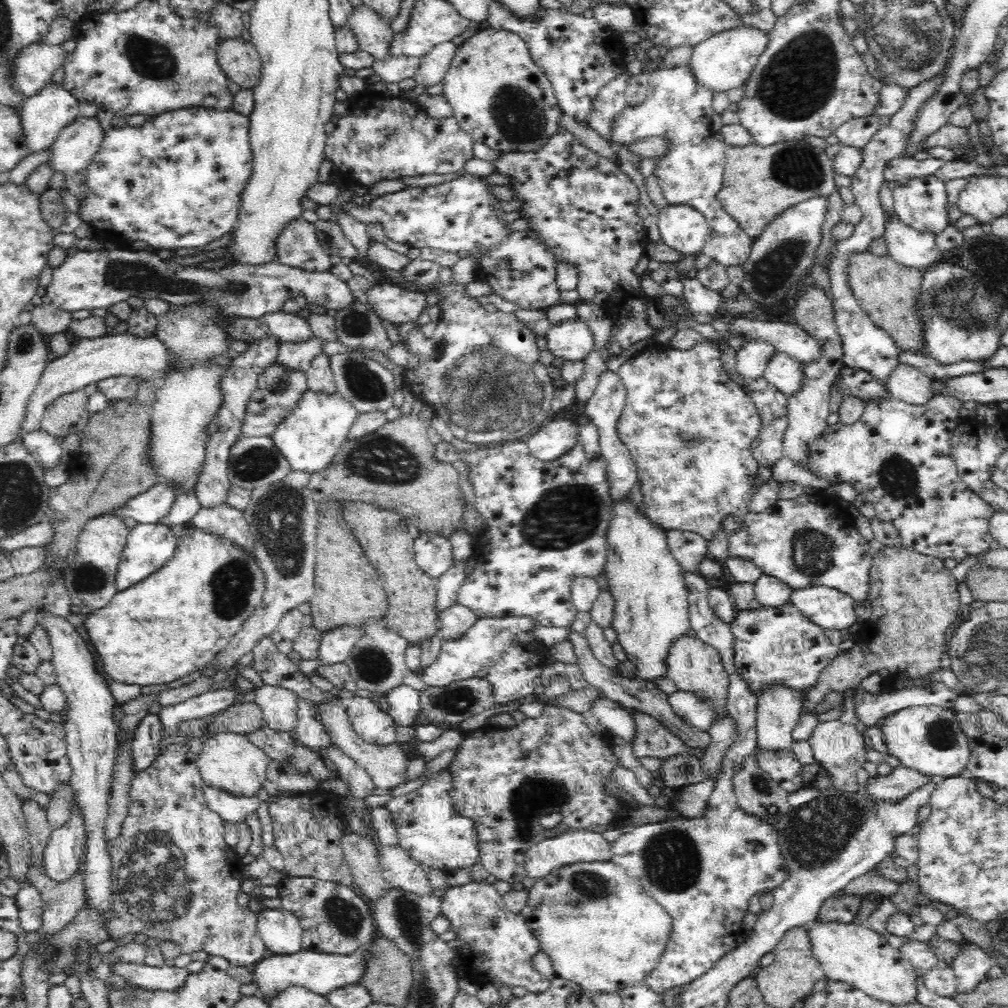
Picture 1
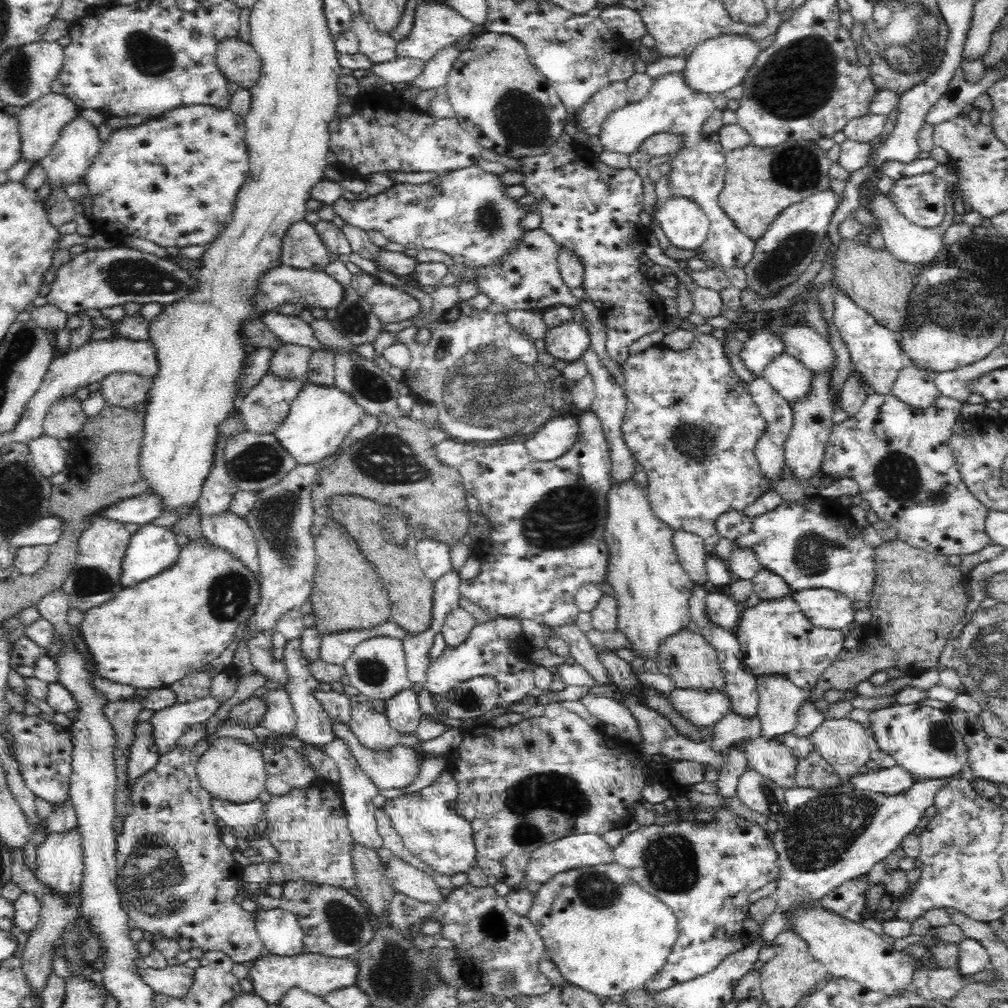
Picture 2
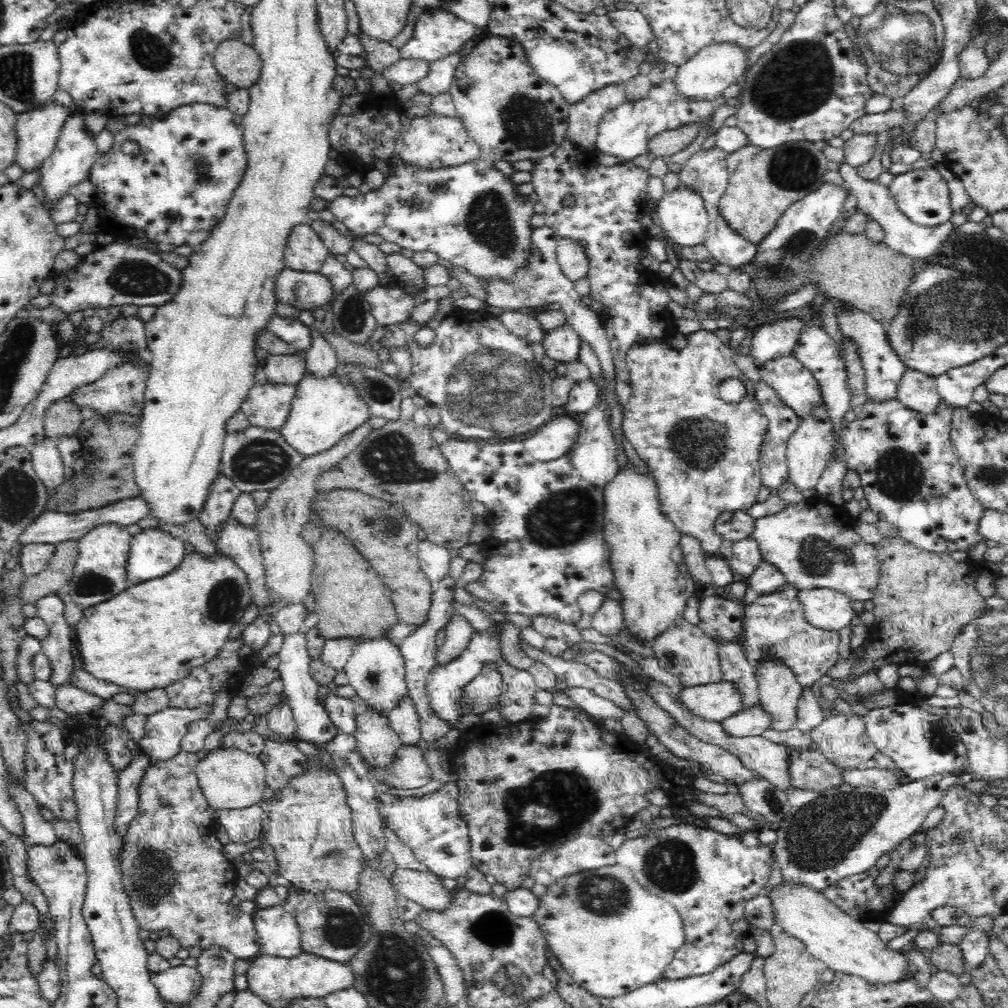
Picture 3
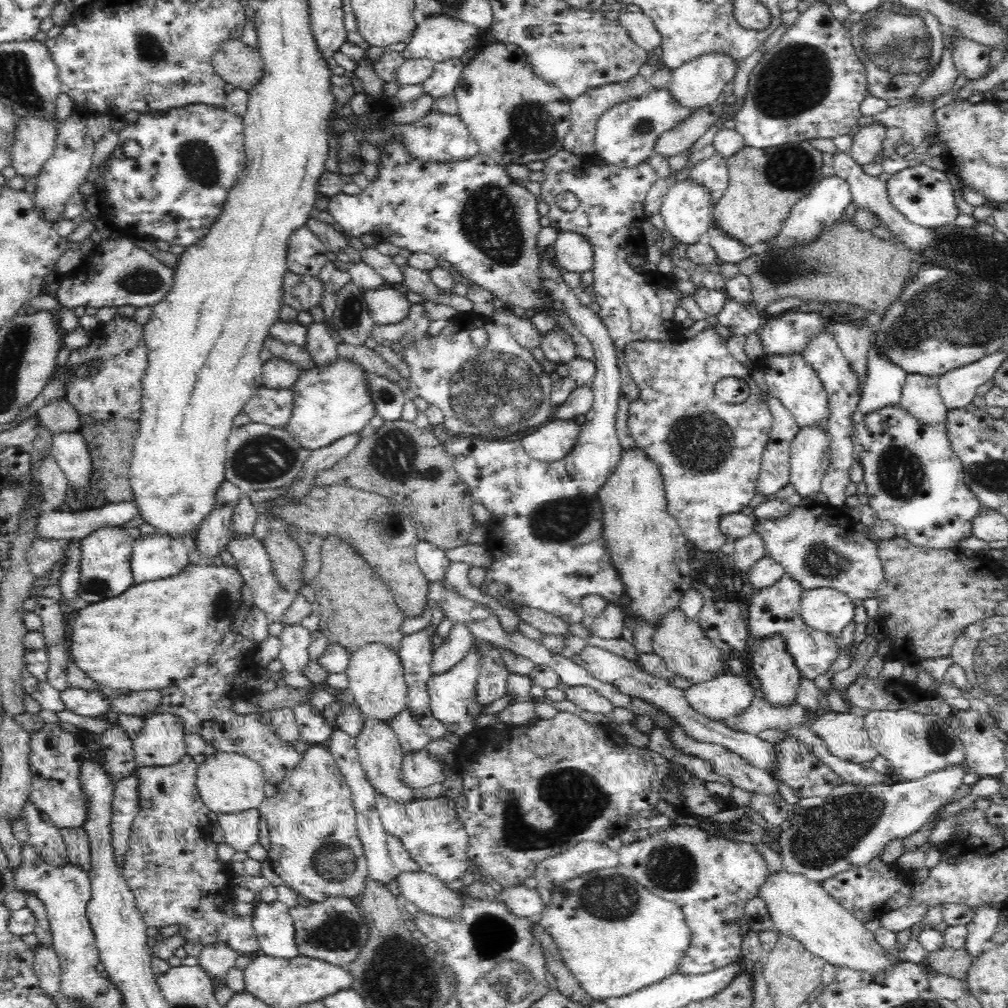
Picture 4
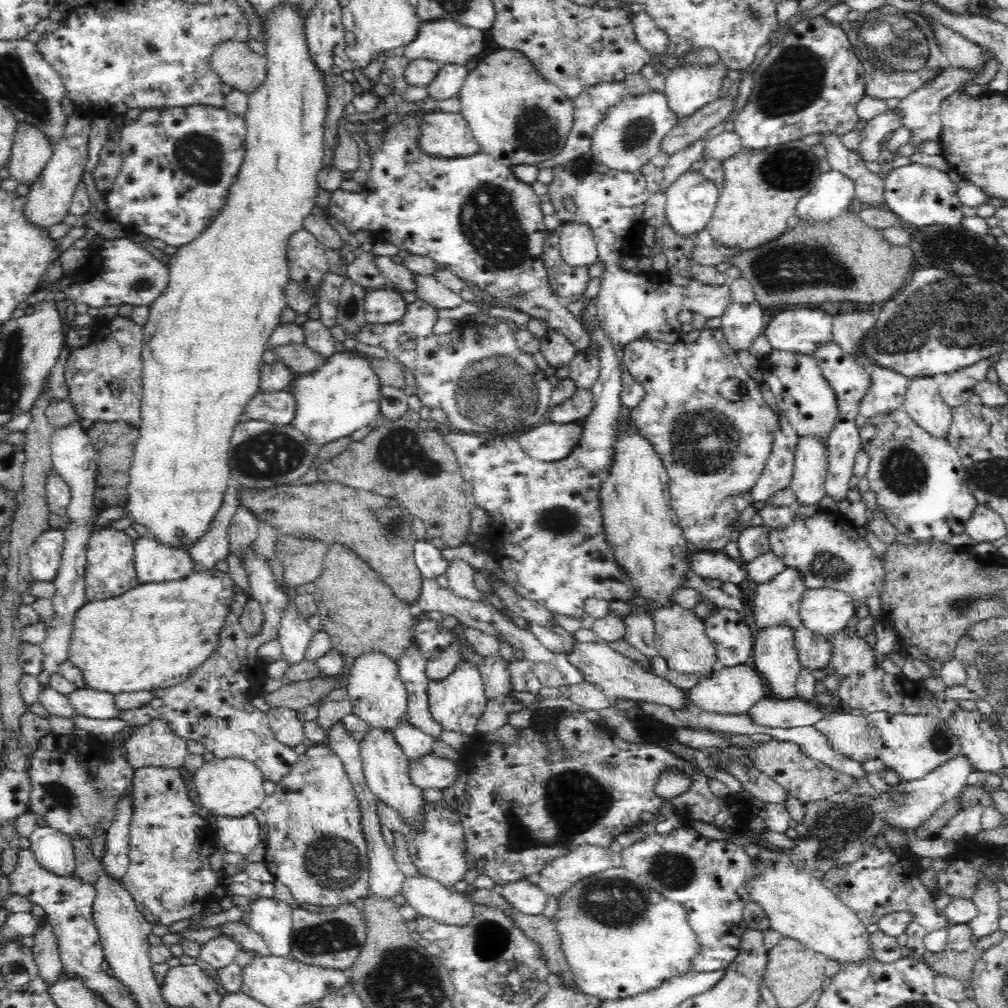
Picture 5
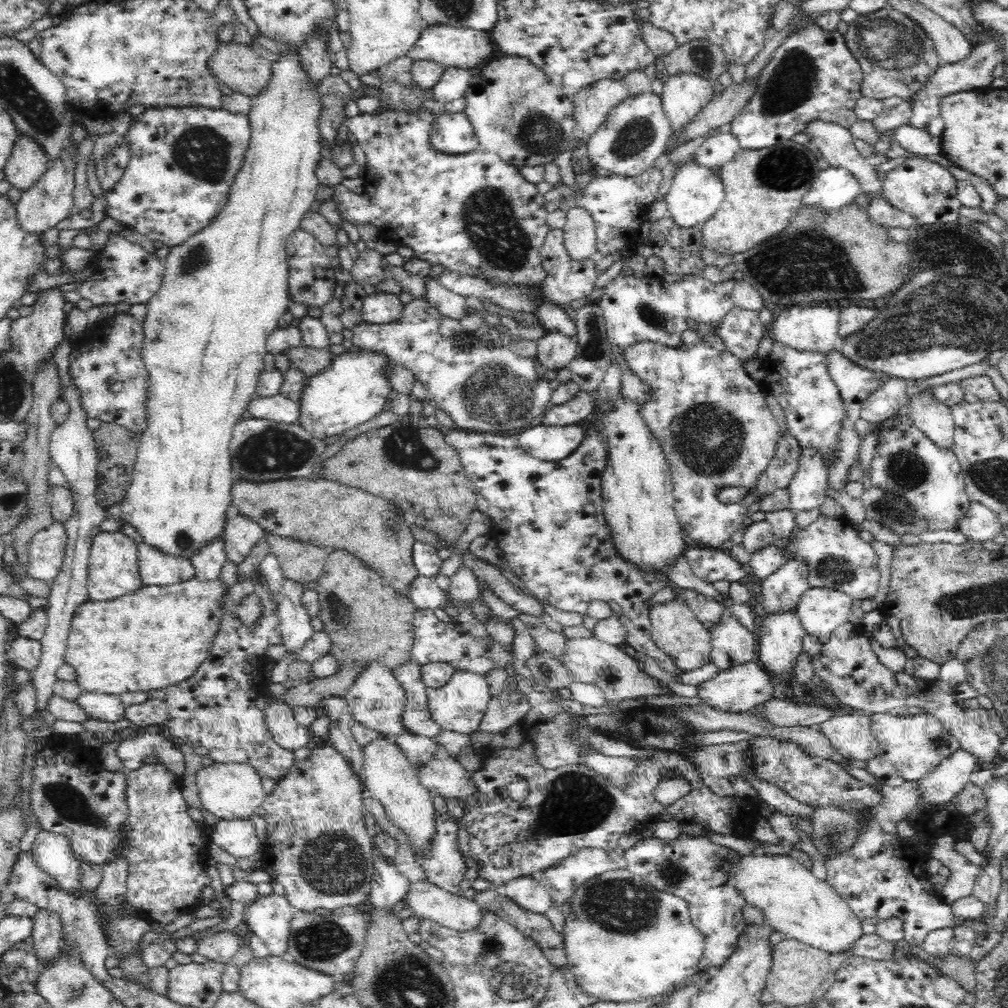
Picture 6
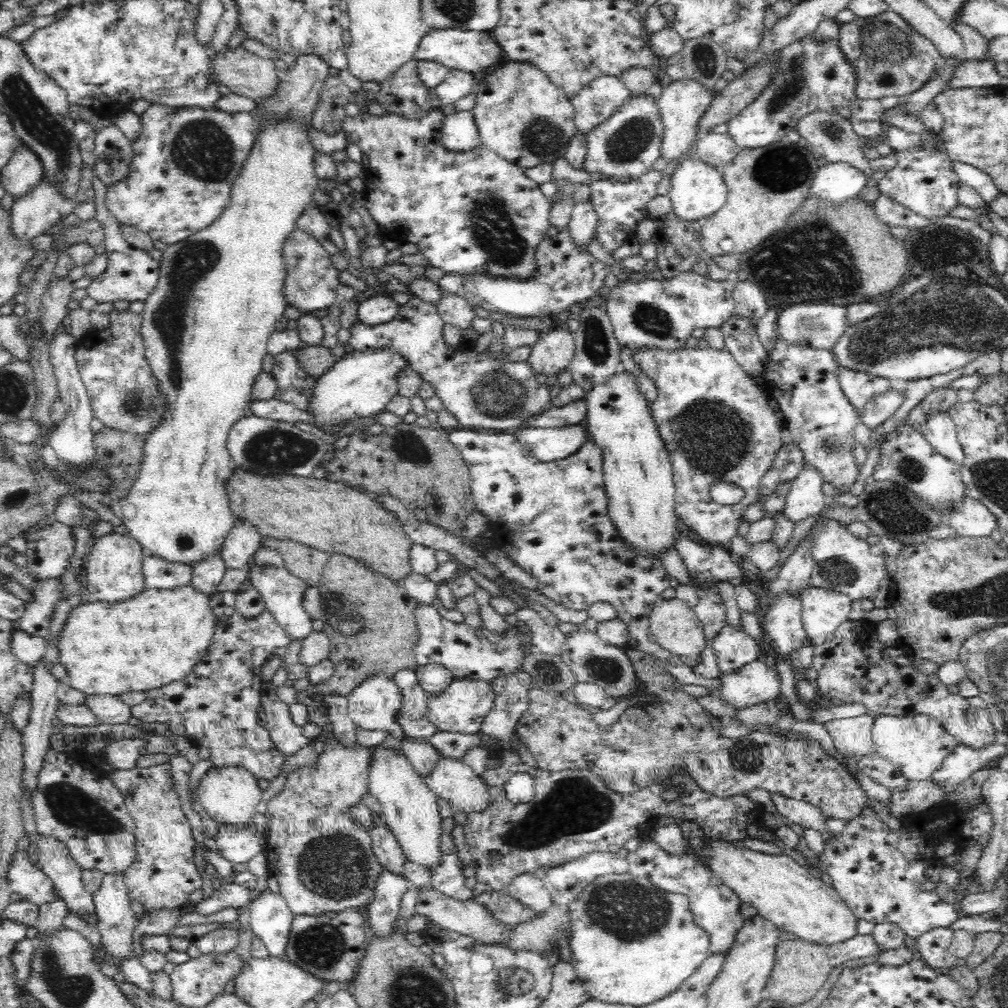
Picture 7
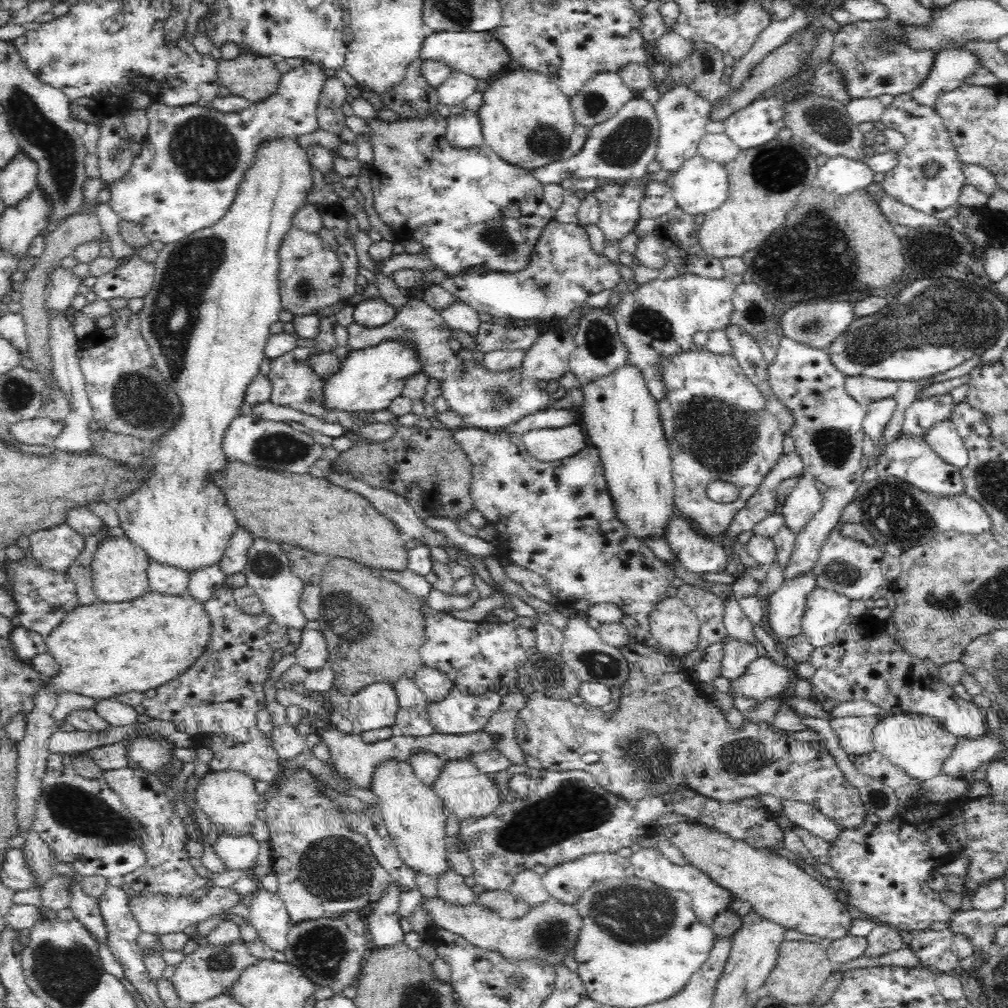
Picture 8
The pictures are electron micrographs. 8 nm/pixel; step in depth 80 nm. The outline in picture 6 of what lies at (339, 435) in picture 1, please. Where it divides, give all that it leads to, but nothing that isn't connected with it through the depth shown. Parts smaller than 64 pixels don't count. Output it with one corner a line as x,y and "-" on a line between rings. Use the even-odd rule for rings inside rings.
369,350
358,352
346,351
334,355
332,362
314,376
306,377
304,390
300,396
300,418
296,422
313,437
324,440
326,436
341,434
368,422
382,412
388,394
395,389
386,379
384,368
391,362
390,358
382,353

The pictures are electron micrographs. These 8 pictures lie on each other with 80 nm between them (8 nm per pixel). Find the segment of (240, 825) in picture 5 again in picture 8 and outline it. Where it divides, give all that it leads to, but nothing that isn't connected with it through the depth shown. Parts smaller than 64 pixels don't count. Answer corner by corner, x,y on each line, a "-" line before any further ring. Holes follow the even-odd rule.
220,831
212,838
215,853
224,862
227,870
244,870
249,872
258,856
258,840
252,834
242,836

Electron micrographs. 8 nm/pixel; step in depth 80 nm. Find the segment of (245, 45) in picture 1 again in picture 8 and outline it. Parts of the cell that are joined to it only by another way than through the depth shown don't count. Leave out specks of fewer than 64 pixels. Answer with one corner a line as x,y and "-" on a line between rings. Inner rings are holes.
240,53
231,60
217,62
218,79
231,95
258,103
275,94
281,74
269,57

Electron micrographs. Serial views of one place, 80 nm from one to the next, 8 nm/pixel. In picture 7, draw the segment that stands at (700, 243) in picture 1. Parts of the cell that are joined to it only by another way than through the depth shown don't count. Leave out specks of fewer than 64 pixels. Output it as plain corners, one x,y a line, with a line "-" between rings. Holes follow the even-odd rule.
696,156
683,159
670,176
671,188
668,196
672,200
672,211
682,221
700,220
710,217
725,206
727,186
723,172

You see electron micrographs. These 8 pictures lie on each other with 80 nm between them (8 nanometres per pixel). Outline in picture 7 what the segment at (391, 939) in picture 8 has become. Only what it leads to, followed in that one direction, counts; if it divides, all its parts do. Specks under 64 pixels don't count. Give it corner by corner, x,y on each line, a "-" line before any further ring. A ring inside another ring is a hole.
382,868
376,880
374,896
368,903
368,924
373,936
390,936
397,928
400,900
411,887
408,878

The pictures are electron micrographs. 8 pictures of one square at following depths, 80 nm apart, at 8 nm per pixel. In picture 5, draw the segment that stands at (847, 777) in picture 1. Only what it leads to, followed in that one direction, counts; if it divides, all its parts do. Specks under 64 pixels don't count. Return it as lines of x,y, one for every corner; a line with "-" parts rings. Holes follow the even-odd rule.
832,712
813,725
820,733
826,735
832,749
842,756
861,763
877,758
865,716

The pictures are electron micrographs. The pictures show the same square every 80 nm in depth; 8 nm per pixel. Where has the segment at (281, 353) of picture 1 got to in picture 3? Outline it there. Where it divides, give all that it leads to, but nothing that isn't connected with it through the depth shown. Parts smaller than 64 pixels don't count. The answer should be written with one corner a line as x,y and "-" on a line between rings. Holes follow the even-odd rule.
299,354
269,355
263,372
270,384
297,384
307,373
304,356

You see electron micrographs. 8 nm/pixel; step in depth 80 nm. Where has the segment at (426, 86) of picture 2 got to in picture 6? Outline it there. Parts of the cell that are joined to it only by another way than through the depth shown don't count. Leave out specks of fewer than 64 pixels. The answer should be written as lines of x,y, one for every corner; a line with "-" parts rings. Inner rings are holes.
456,67
446,69
441,80
431,89
434,93
434,99
446,105
463,98
472,77
468,69

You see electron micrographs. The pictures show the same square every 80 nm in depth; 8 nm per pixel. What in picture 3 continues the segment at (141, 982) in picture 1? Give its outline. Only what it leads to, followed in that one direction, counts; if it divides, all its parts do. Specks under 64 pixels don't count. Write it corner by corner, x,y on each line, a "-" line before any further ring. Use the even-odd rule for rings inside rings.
186,965
171,966
162,972
150,971
150,981
165,1001
178,1005
194,1000
202,988
202,975
197,967

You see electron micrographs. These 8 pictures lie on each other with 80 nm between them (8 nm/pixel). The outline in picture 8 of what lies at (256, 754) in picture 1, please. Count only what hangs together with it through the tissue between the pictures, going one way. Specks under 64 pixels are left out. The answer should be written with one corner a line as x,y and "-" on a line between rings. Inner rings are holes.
237,770
209,771
200,779
195,792
196,806
206,814
212,826
236,836
251,834
257,820
256,804
261,795
254,789
253,778

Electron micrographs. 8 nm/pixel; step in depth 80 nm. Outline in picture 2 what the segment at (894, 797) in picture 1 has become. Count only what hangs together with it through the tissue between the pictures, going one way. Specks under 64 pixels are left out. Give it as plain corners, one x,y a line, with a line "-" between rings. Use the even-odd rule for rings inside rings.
901,766
883,769
866,773
856,773
849,778
850,786
872,792
895,795
902,794
903,790
908,790
918,778
914,778
910,771
904,770

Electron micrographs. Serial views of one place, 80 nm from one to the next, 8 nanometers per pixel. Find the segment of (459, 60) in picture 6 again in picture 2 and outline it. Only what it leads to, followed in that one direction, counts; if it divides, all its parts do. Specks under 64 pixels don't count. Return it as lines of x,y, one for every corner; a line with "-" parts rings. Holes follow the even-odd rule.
422,2
416,8
412,31
404,40
396,44
397,57
416,58
426,62
434,59
442,48
454,46
460,38
468,36
472,30
474,30
474,23
460,16
453,8
439,2

